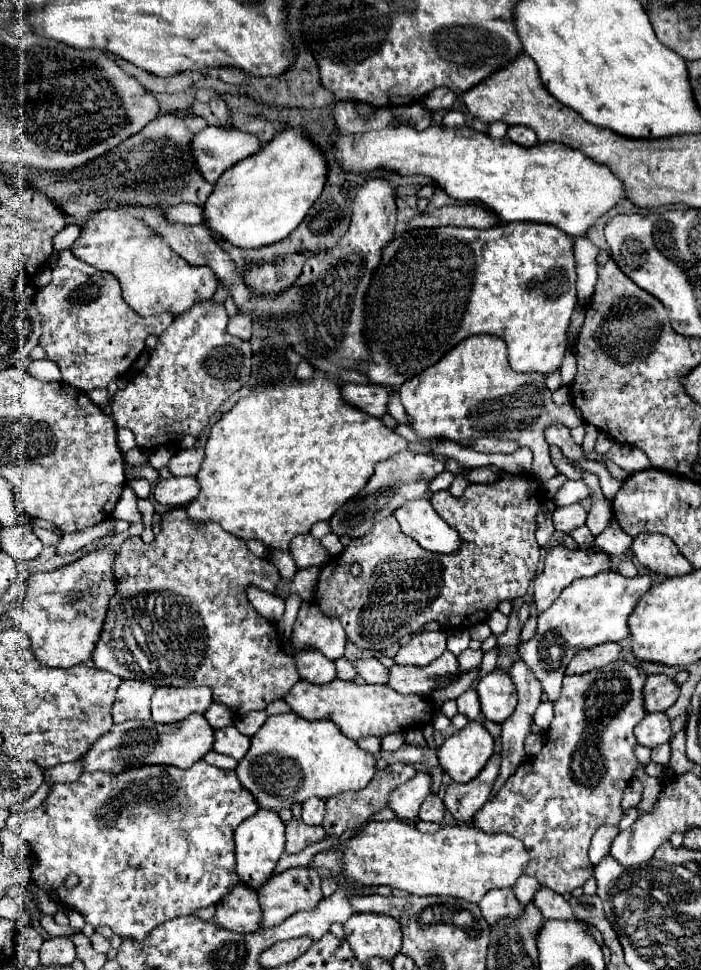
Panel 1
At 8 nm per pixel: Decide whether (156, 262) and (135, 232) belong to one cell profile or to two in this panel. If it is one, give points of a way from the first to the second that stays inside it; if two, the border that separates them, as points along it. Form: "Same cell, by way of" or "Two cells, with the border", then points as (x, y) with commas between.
Same cell, by way of (141, 240)

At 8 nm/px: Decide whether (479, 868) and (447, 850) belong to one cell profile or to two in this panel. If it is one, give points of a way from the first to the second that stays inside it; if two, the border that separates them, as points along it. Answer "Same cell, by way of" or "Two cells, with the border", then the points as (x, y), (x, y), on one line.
Same cell, by way of (470, 868)

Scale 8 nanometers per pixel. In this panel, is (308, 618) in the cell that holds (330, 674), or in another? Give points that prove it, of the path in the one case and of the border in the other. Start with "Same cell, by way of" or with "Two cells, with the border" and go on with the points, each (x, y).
Two cells, with the border (292, 651), (298, 652), (299, 654), (302, 651), (317, 651), (318, 653), (321, 652), (323, 656), (326, 656), (326, 659), (334, 661)

